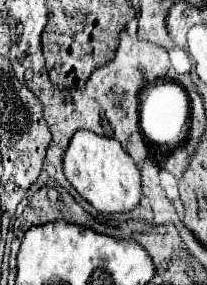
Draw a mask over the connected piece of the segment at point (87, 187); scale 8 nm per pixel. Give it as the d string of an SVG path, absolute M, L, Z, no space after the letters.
M78 130L64 154L64 174L66 180L76 188L76 192L102 214L130 212L140 204L140 170L134 164L134 160L126 154L126 150L120 146L120 142L114 142L110 138L96 136L88 130Z

